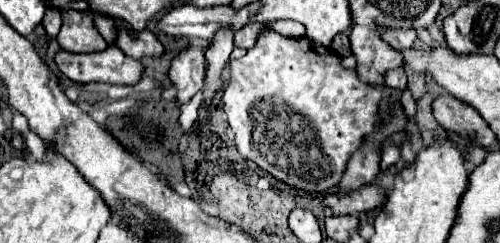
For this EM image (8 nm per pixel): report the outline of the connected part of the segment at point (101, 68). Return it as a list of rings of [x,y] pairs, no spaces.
[[[108,46],[104,52],[70,54],[58,52],[56,64],[62,74],[74,82],[110,82],[118,86],[134,86],[144,76],[144,66],[130,60],[118,46]]]

